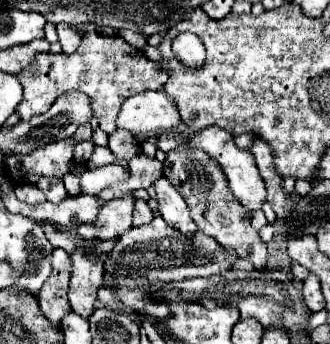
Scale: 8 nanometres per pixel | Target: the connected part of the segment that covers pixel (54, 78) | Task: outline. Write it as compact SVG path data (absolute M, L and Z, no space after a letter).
M84 34L82 44L74 54L36 54L36 70L24 70L24 74L16 74L16 78L24 90L20 106L16 108L16 114L22 120L44 114L62 92L80 90L92 98L92 112L98 118L100 128L112 134L122 102L144 90L160 90L168 80L168 72L160 70L160 66L148 60L140 50L132 50L120 36L106 38L100 34Z

